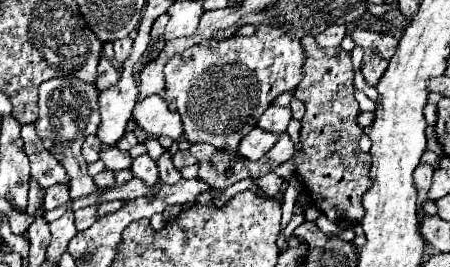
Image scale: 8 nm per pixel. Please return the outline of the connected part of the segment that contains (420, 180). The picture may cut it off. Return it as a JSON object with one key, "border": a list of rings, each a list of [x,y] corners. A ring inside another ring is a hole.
{"border":[[[419,164],[413,173],[413,179],[417,188],[417,210],[419,210],[419,222],[423,220],[425,212],[421,208],[423,200],[427,200],[427,193],[430,189],[434,169],[426,164]]]}

